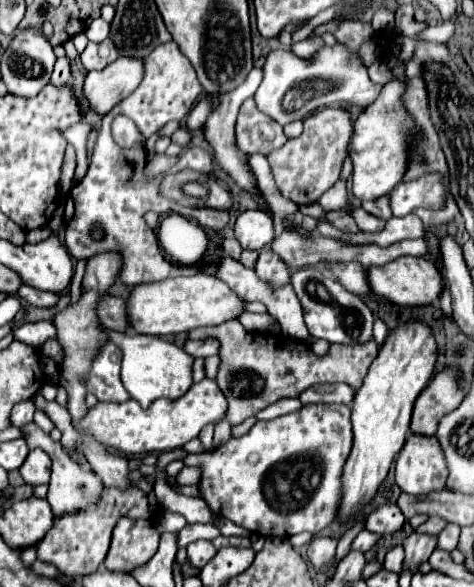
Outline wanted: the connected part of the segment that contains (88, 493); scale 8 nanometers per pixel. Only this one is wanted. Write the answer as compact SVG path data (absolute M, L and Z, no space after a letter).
M35 424L23 426L23 432L25 432L25 440L27 440L29 448L41 448L53 460L47 500L49 500L49 504L53 508L53 514L57 518L63 516L63 514L71 514L71 512L77 512L77 510L85 510L89 504L93 504L93 502L97 502L101 498L105 486L103 486L103 482L99 482L99 476L93 474L93 470L85 470L81 464L77 464L75 460L71 460L71 456L65 452L65 448L59 442L51 440L51 436L45 434L41 428L37 428Z

